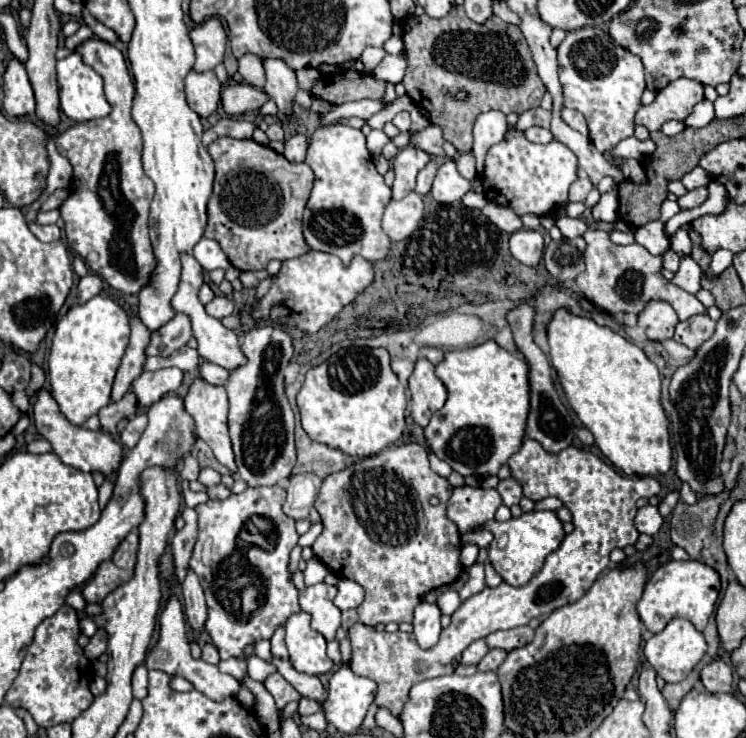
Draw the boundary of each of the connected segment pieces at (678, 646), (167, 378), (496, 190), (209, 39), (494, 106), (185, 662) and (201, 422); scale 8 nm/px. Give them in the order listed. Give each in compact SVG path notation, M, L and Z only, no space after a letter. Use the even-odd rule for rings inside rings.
M672 618L662 632L654 634L644 644L644 656L648 664L652 664L658 676L662 676L666 682L672 682L672 684L684 680L692 672L692 668L702 660L704 652L706 652L706 640L702 632L696 630L694 624L684 618Z
M162 368L156 372L144 372L132 382L132 392L138 398L138 406L146 408L166 394L172 394L182 384L184 372L180 368Z
M508 130L506 138L488 150L482 184L492 202L508 206L516 214L548 216L562 202L568 202L568 188L576 180L576 170L578 158L562 142L532 144L526 140L524 132Z
M210 18L190 32L192 44L196 48L196 72L214 70L224 60L226 50L226 30L218 18Z
M454 6L448 12L448 16L440 18L440 20L424 14L418 20L408 22L404 26L402 38L404 38L406 50L408 50L406 92L418 106L422 106L422 110L428 114L430 122L444 128L444 138L450 140L458 152L472 150L472 126L480 112L502 110L506 114L510 114L510 112L520 114L520 112L540 106L540 100L542 100L546 88L536 72L536 64L532 62L530 48L520 32L520 28L518 28L518 38L516 38L516 26L502 24L496 16L490 18L486 24L476 24L476 22L468 20L462 6ZM460 90L468 94L464 100L456 100L456 92L460 92Z
M170 594L162 614L160 614L160 638L156 642L156 646L148 652L146 656L146 668L148 670L162 670L170 676L184 676L198 692L202 692L204 696L212 698L212 700L224 700L226 696L238 696L240 684L228 676L222 674L218 670L218 666L212 666L204 660L194 660L190 654L190 640L186 634L186 618L184 618L184 610L182 610L182 602Z
M196 378L186 400L186 412L194 418L196 434L202 438L224 466L236 470L234 452L228 438L228 398L224 386L210 386L202 378Z

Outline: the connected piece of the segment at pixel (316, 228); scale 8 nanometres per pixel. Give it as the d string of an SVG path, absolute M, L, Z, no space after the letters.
M322 126L310 136L306 164L314 172L314 186L310 200L304 210L304 240L312 250L336 254L344 264L348 264L356 254L364 256L370 262L386 258L390 248L390 238L382 230L382 213L390 202L390 188L384 184L384 178L376 172L370 152L366 150L366 136L360 130L350 126Z

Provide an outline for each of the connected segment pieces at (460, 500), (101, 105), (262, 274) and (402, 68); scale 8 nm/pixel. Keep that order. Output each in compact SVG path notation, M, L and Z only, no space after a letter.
M460 486L460 488L454 488L446 510L448 510L448 518L458 524L462 542L478 544L480 548L484 548L484 546L490 546L492 534L470 532L470 530L492 520L500 504L502 504L502 498L496 490Z
M78 52L58 60L58 86L60 86L60 108L76 120L88 122L110 114L110 104L104 96L104 84L98 72L82 62Z
M256 270L256 272L242 272L240 280L244 284L244 288L256 288L264 278L268 278L266 270Z
M396 54L396 56L386 56L372 72L374 78L378 80L386 80L386 82L392 82L392 84L398 84L402 82L404 78L404 72L406 72L406 54Z

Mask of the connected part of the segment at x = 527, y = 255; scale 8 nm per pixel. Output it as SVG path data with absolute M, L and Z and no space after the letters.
M520 228L520 230L514 232L512 238L510 238L510 252L512 252L512 256L514 256L518 262L536 266L536 264L542 260L544 238L542 238L542 234L536 232L536 230Z

